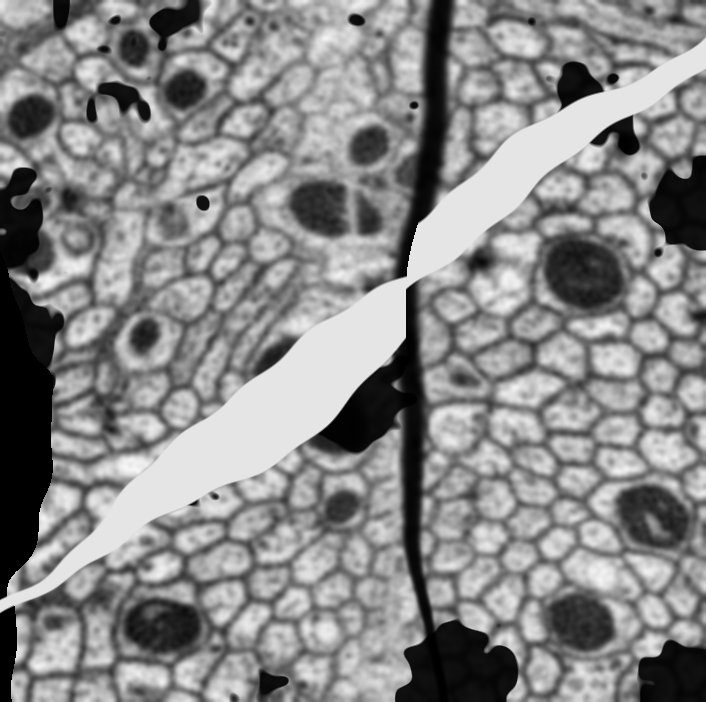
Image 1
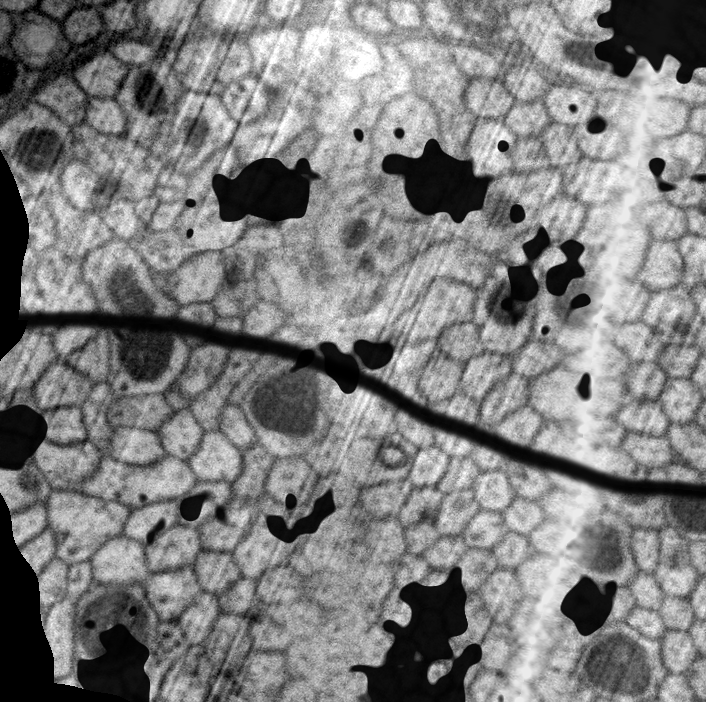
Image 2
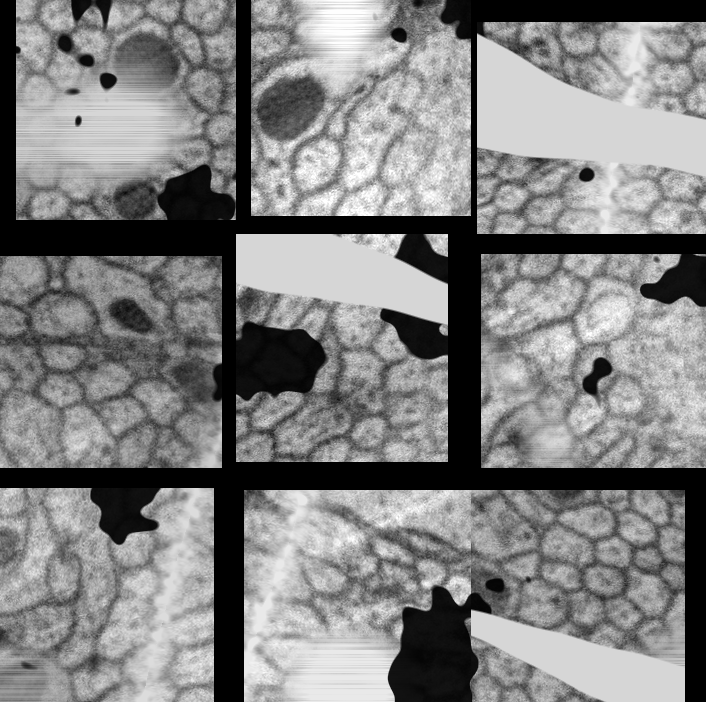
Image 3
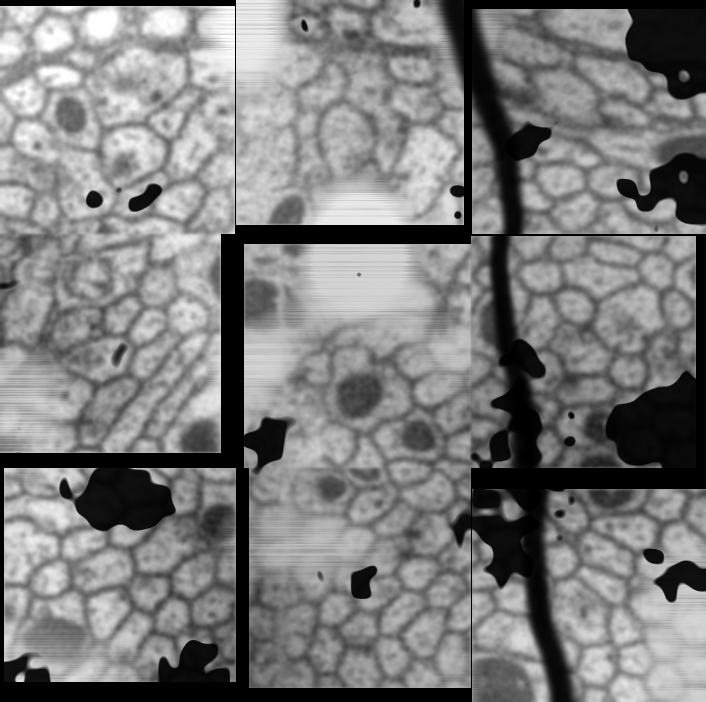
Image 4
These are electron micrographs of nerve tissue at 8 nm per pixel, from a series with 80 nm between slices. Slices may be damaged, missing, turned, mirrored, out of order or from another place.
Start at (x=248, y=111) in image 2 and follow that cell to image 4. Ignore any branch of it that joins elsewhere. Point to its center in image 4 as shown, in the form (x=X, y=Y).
(x=167, y=122)

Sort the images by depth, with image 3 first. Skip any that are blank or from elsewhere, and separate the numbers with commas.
3, 4, 1, 2

